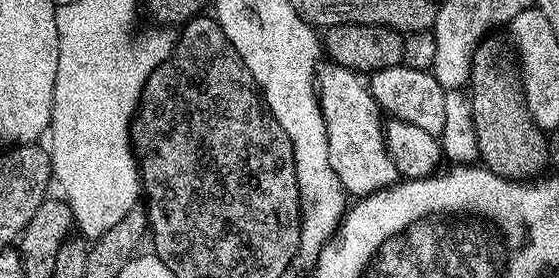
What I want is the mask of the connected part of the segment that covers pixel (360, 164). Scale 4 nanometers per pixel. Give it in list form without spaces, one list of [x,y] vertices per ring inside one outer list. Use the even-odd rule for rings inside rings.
[[[334,67],[331,70],[320,77],[320,108],[326,119],[332,169],[351,198],[369,197],[371,193],[389,189],[400,177],[386,143],[383,114],[365,80],[359,79],[349,69]]]

